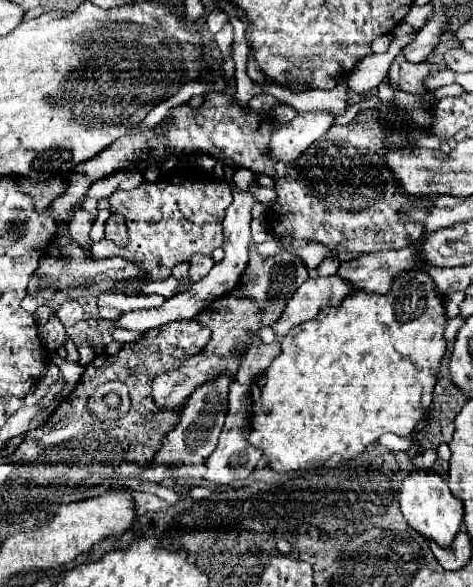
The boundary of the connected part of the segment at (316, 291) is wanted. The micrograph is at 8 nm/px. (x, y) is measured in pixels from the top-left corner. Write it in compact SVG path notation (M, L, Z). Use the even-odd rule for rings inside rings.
M337 275L307 279L287 301L281 317L271 325L271 329L277 337L283 337L293 325L301 325L313 319L321 307L339 305L341 297L347 297L351 293L351 285L347 285Z

